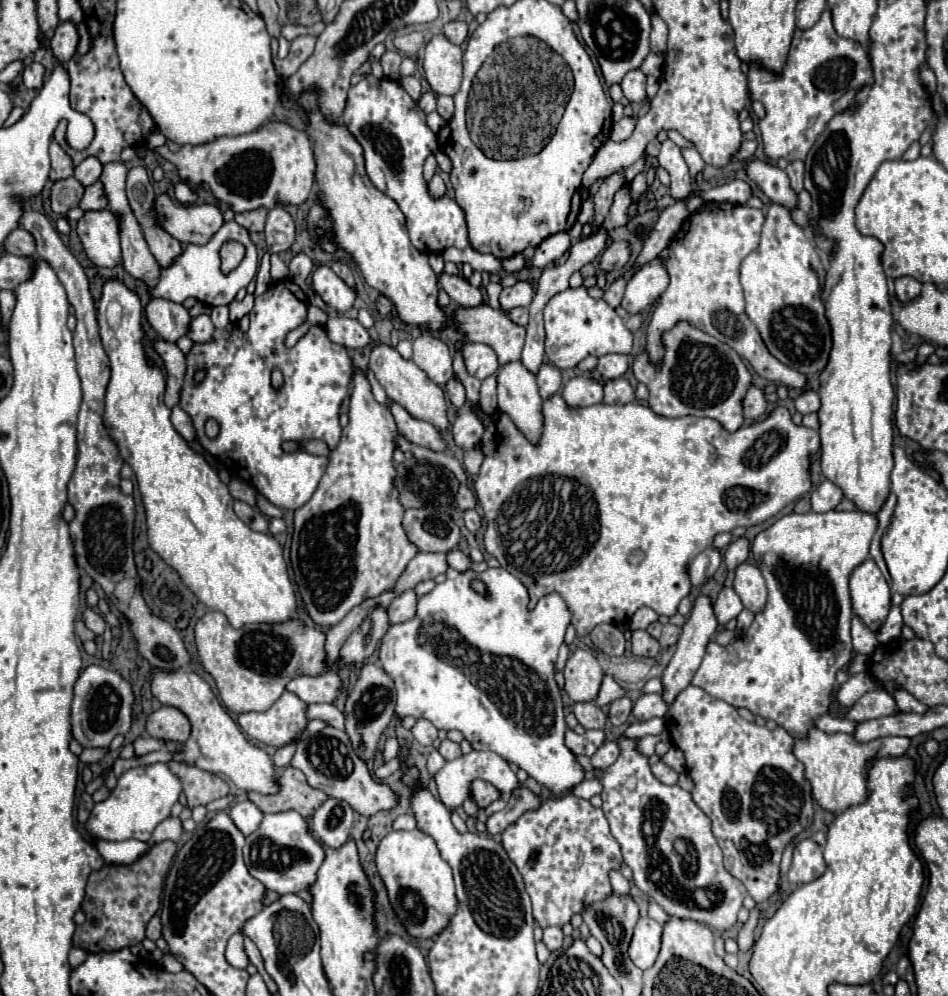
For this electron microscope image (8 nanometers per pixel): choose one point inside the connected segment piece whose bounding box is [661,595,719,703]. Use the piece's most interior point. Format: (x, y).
(699, 628)

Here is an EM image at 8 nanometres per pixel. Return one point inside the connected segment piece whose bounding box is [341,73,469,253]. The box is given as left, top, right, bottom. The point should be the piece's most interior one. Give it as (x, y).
(390, 126)

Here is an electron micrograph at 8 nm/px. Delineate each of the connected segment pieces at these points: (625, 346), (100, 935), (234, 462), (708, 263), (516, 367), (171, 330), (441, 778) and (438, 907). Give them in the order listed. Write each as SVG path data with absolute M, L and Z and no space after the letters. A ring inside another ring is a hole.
M569 287L567 291L551 297L545 305L545 331L545 355L559 369L575 367L589 355L601 357L605 353L629 353L633 345L631 331L625 327L615 309L611 309L603 299L589 297L585 287Z
M163 841L153 845L131 865L105 865L103 869L93 871L89 875L81 905L87 921L75 929L73 945L85 949L87 953L101 953L141 943L145 939L149 919L161 905L165 877L175 853L177 845L173 841Z
M279 281L271 285L263 295L255 299L255 307L251 309L251 327L249 331L241 331L235 323L229 323L225 329L215 329L211 341L193 343L187 353L187 373L181 387L179 407L191 417L197 441L215 457L219 459L231 475L251 483L265 499L269 499L275 507L281 509L299 509L305 505L311 495L315 493L325 467L327 459L321 455L311 455L305 449L297 449L291 453L283 451L285 441L295 441L305 445L311 439L325 441L327 445L337 445L341 437L339 427L339 407L347 395L347 387L353 375L353 361L345 347L335 345L329 341L323 327L309 327L309 331L297 341L295 347L287 349L283 345L285 335L297 329L307 319L307 295L301 291L299 285L293 281ZM197 369L207 369L205 379L195 385L193 373ZM279 369L283 373L283 387L275 389L271 385L271 371ZM215 419L219 423L217 439L207 439L205 423Z
M705 203L701 211L687 217L669 247L661 251L659 257L667 261L671 281L667 291L661 295L647 327L647 353L655 363L661 363L663 357L661 333L671 329L677 321L685 319L693 327L699 327L701 331L735 349L763 379L783 383L791 389L807 387L807 377L803 373L783 365L767 351L761 335L757 333L757 327L745 313L743 289L739 283L739 265L743 257L747 257L757 247L763 221L765 217L761 209L733 203Z
M521 361L505 363L497 371L499 409L507 413L513 423L537 443L541 435L541 395L537 391L535 375L525 369Z
M151 299L145 307L147 321L151 327L165 339L175 343L181 335L187 333L189 313L181 303L173 303L169 299Z
M471 751L469 755L461 755L461 757L453 759L453 761L447 761L445 767L435 775L435 783L437 783L439 797L441 797L443 805L449 807L449 809L457 809L457 807L471 795L471 783L473 783L475 779L489 781L489 783L491 783L493 787L497 787L499 793L503 793L503 795L509 795L509 793L519 785L515 773L511 771L509 763L507 763L503 757L499 757L499 755L493 753L493 751Z
M419 829L391 831L381 839L375 853L375 863L389 891L391 905L409 935L425 939L441 933L441 929L449 923L449 917L457 911L457 899L451 869L441 859L433 837Z

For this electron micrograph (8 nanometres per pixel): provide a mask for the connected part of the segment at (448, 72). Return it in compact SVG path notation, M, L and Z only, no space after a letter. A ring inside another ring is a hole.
M437 33L425 45L423 67L425 77L435 93L453 95L461 85L461 47Z

